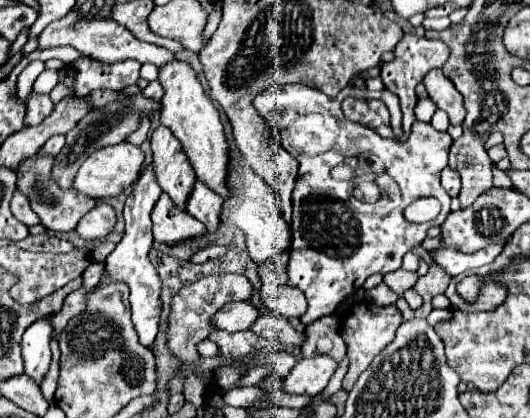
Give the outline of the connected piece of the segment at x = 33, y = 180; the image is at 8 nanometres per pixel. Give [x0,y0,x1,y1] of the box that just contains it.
[17,155,95,231]

